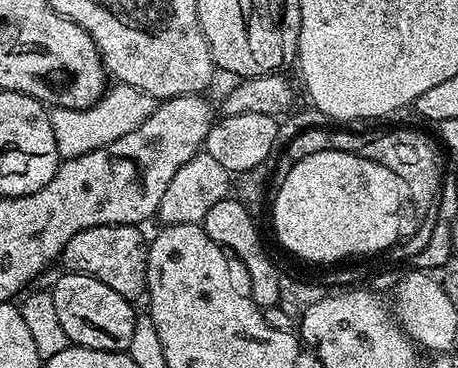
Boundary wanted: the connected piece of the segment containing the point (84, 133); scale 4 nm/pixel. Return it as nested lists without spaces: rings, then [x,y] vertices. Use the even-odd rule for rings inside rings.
[[[117,83],[110,86],[100,101],[83,109],[67,109],[66,107],[54,107],[49,111],[51,129],[55,129],[55,145],[58,156],[62,160],[74,159],[83,153],[91,153],[91,149],[99,149],[111,141],[115,141],[125,134],[131,133],[131,129],[139,129],[147,117],[158,107],[158,100],[152,95],[143,93],[126,83]]]

